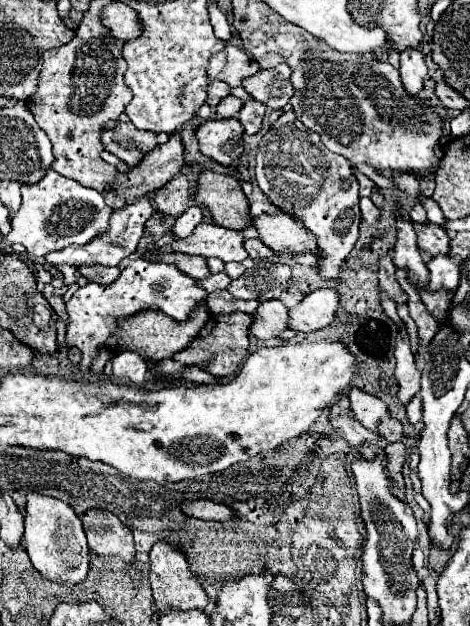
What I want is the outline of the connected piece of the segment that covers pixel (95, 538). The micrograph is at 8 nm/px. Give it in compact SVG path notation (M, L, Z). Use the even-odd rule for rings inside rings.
M88 510L82 516L90 550L102 558L118 556L128 564L136 562L132 530L108 510Z

